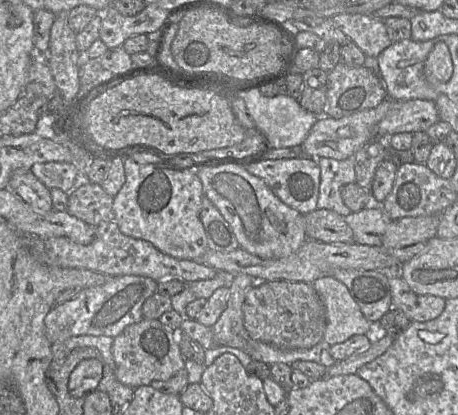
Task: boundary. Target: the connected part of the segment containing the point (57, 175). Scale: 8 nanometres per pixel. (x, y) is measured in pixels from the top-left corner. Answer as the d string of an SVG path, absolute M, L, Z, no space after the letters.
M36 163L32 166L31 171L35 177L38 178L49 189L58 188L63 192L70 193L80 183L80 173L72 163Z

